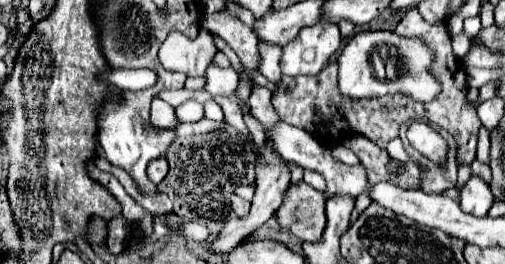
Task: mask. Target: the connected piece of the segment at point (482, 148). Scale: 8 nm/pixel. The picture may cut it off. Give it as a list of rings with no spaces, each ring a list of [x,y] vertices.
[[[485,127],[479,129],[479,143],[477,143],[477,159],[481,163],[489,163],[489,131]]]

